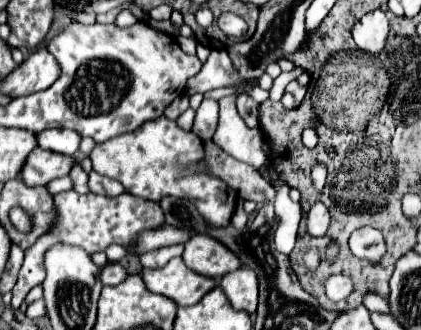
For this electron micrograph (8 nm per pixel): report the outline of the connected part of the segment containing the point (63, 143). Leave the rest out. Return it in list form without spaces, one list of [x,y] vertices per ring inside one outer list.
[[[42,130],[36,134],[38,148],[72,156],[80,146],[80,134],[74,130]]]

